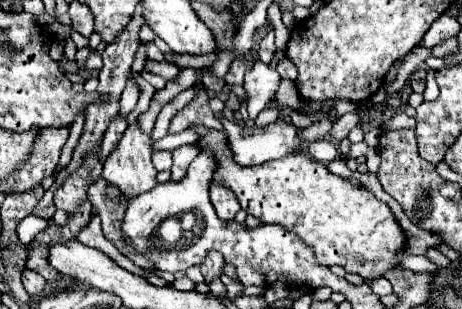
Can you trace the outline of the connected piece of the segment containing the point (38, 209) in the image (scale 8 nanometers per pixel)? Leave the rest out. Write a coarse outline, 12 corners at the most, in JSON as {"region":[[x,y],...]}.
{"region":[[57,184],[45,192],[39,204],[33,208],[35,216],[51,220],[57,208],[53,192]]}

